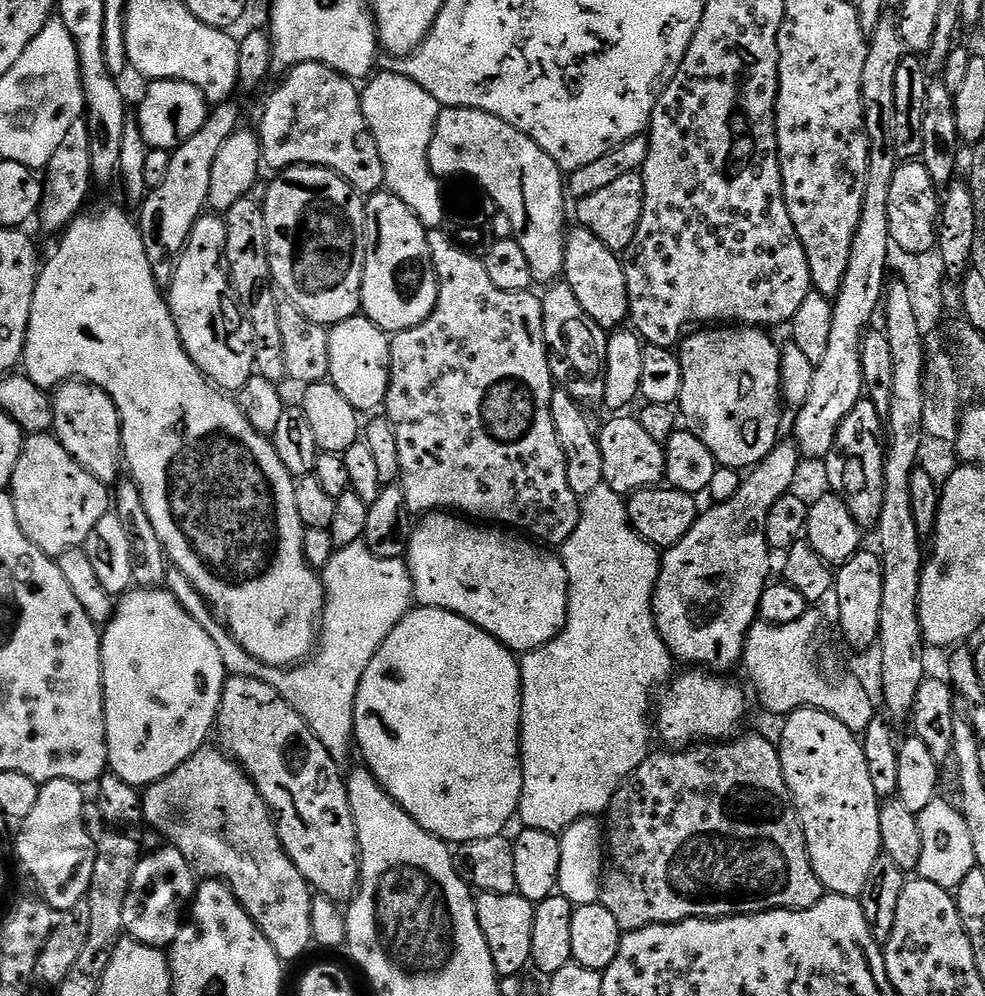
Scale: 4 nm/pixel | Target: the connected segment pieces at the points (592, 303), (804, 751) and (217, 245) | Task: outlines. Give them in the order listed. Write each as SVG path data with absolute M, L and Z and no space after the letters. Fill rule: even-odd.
M576 226L566 236L564 246L564 275L563 279L574 290L582 310L598 322L605 330L616 330L620 324L629 319L628 314L628 291L626 290L626 274L621 257L611 252L590 230Z
M799 708L796 712L788 713L783 724L784 729L780 732L780 740L778 739L782 774L786 778L788 795L794 801L796 815L799 816L800 824L804 827L804 841L808 847L808 857L814 866L814 874L818 874L821 884L824 885L831 895L859 897L862 886L866 886L866 878L870 878L870 869L874 867L874 862L882 854L880 831L878 830L882 801L880 797L874 794L874 782L870 782L870 766L866 762L863 743L858 739L857 733L851 732L846 726L842 726L842 722L838 722L838 718L826 714L820 708Z
M201 214L198 222L194 222L194 230L190 230L190 238L186 242L184 252L176 262L172 279L166 288L168 309L172 312L174 322L178 326L178 334L182 338L182 346L186 354L202 370L202 374L217 388L229 393L239 392L242 386L254 375L254 342L252 331L240 313L236 296L232 293L230 269L224 259L226 250L226 234L228 226L225 217L220 214Z

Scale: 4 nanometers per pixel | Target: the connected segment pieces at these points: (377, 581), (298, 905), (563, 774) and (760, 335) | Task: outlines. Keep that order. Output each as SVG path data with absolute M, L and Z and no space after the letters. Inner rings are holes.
M361 542L351 544L345 548L337 548L334 555L330 558L330 562L322 570L322 583L324 586L324 614L318 629L318 643L311 656L307 660L290 668L272 668L268 664L263 664L257 660L246 658L242 646L234 639L231 632L224 627L223 623L207 607L204 605L204 599L196 590L186 574L182 574L182 570L169 567L166 577L167 591L171 592L172 597L184 607L186 614L190 614L202 626L202 630L206 630L206 634L210 634L210 638L214 638L214 646L218 646L218 654L222 654L222 662L224 663L224 671L228 676L245 676L246 678L258 678L262 682L266 682L270 686L274 686L274 690L278 690L278 694L282 694L282 698L296 711L306 722L306 726L310 726L310 730L314 730L314 734L318 738L318 742L322 742L322 746L326 746L326 750L330 754L330 758L334 758L334 762L341 766L347 765L348 755L354 752L354 702L358 694L358 686L362 682L362 674L366 674L366 666L370 666L370 658L374 658L374 654L378 654L378 650L382 646L382 642L386 642L386 638L390 638L390 630L394 630L394 626L398 626L398 622L402 622L402 618L411 612L414 607L414 597L412 595L412 579L408 573L407 563L403 559L395 560L394 558L382 558L379 560L374 554L370 554L367 544Z
M205 746L182 766L178 766L178 770L143 789L142 799L145 825L149 829L157 828L168 839L165 841L177 848L182 858L186 858L197 877L227 884L246 914L250 914L258 930L262 930L270 946L274 946L281 961L296 960L307 954L308 947L311 949L314 944L310 926L314 889L306 882L306 878L302 878L298 866L290 862L276 833L276 825L272 823L272 813L266 802L253 786L252 779L231 756L219 747Z
M599 484L595 490L590 490L590 494L586 494L580 500L580 517L578 518L578 526L574 526L574 534L570 534L570 538L562 546L562 559L564 562L564 569L568 575L568 620L564 624L564 629L556 635L546 646L536 648L533 652L523 653L519 657L520 661L520 697L522 698L522 706L520 707L520 764L524 767L524 785L522 786L522 798L520 799L520 806L518 809L518 820L521 820L521 825L524 828L533 828L534 830L546 830L547 832L555 832L557 834L565 832L569 826L574 822L585 818L596 818L601 814L607 813L608 804L612 800L612 795L616 793L624 779L639 766L644 759L650 755L650 747L648 748L648 728L650 732L650 713L654 708L654 696L652 700L652 688L659 689L661 686L667 685L670 676L664 672L656 672L656 644L658 648L658 637L656 634L656 618L652 615L652 595L656 589L656 574L658 571L658 552L652 545L647 544L646 541L637 532L632 529L628 522L628 505L625 497L621 493L614 491L608 484Z
M712 326L685 335L678 348L682 362L682 394L678 412L683 427L694 433L706 450L716 455L717 465L725 468L751 469L771 454L778 443L780 400L782 404L780 348L768 336L771 335L765 329L755 326Z

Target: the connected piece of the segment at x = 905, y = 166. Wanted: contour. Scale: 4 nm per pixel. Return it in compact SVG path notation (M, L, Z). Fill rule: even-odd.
M919 159L905 160L897 163L894 170L894 179L890 182L890 203L886 211L890 217L890 238L898 242L902 249L911 254L922 254L937 247L937 225L940 218L941 193L938 186L930 178L930 170Z

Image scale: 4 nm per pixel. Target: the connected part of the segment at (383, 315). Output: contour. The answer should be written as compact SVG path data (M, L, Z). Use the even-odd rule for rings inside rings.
M393 192L371 193L364 200L363 315L382 331L395 334L426 322L437 302L438 282L423 222Z

